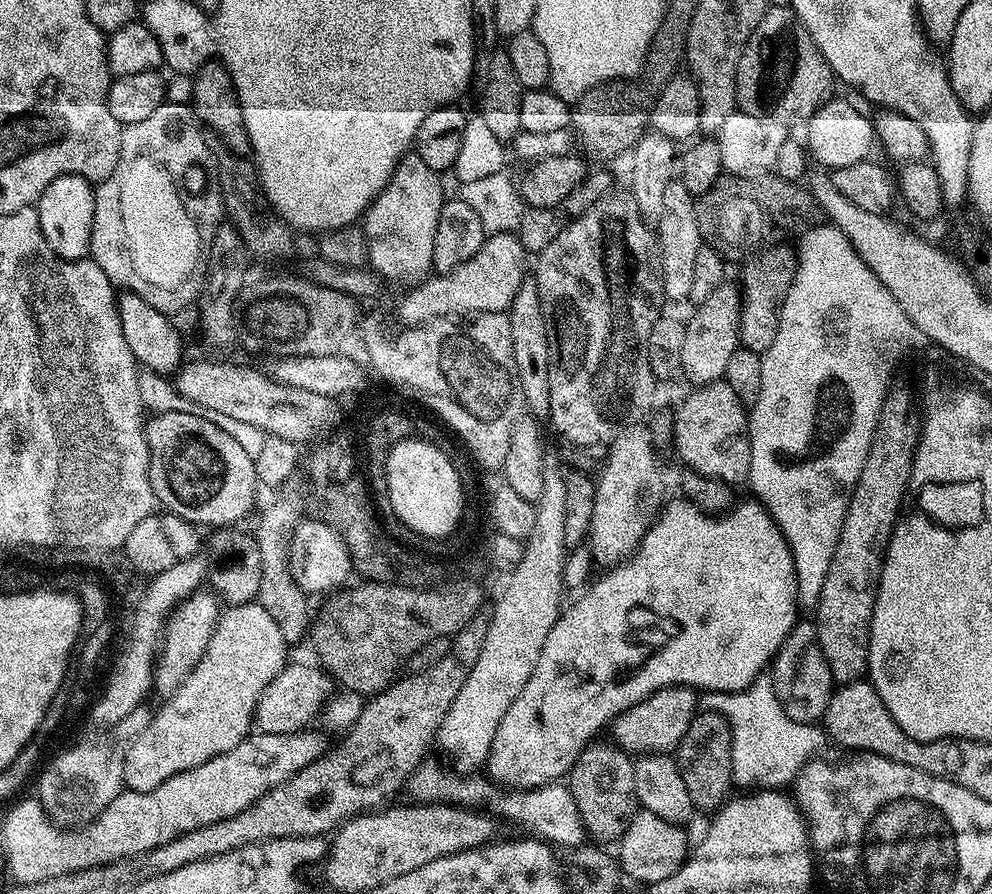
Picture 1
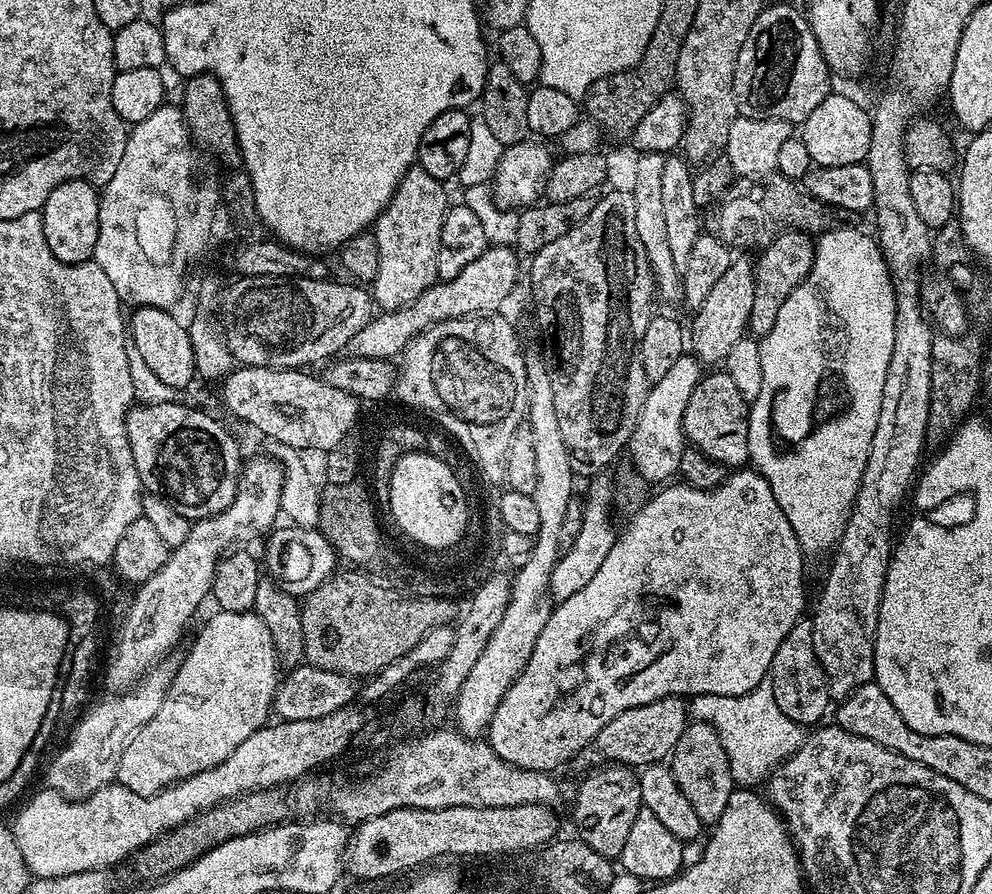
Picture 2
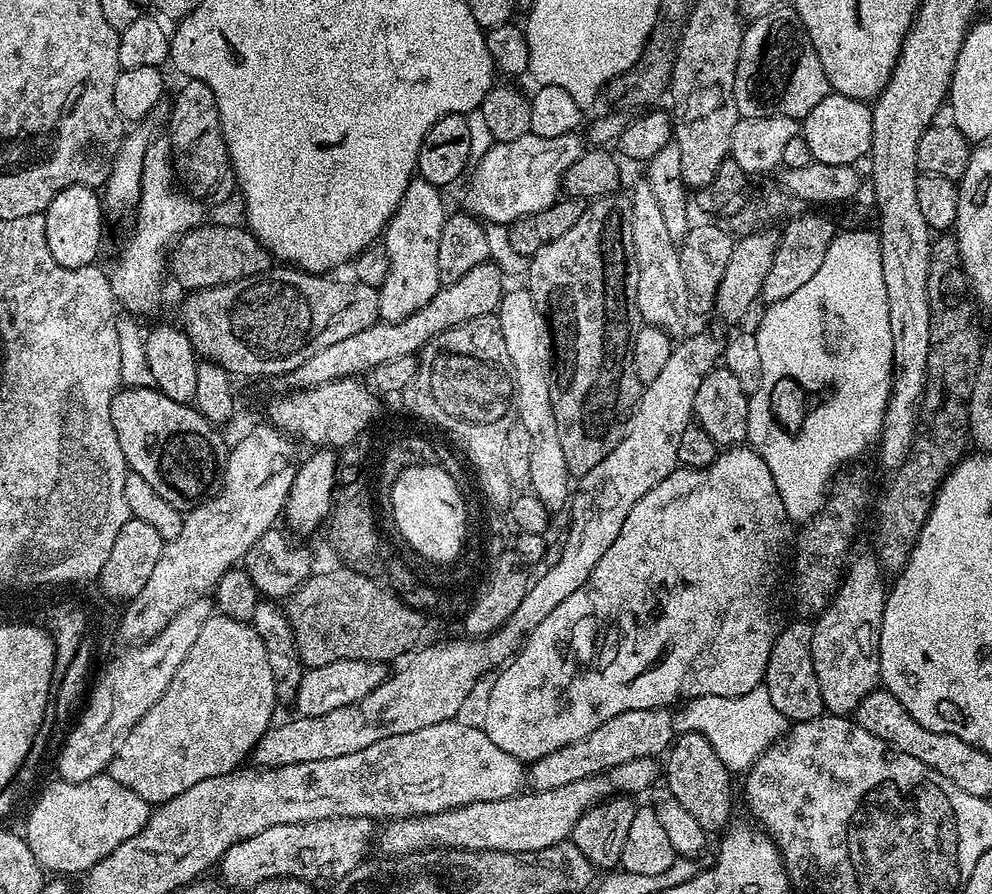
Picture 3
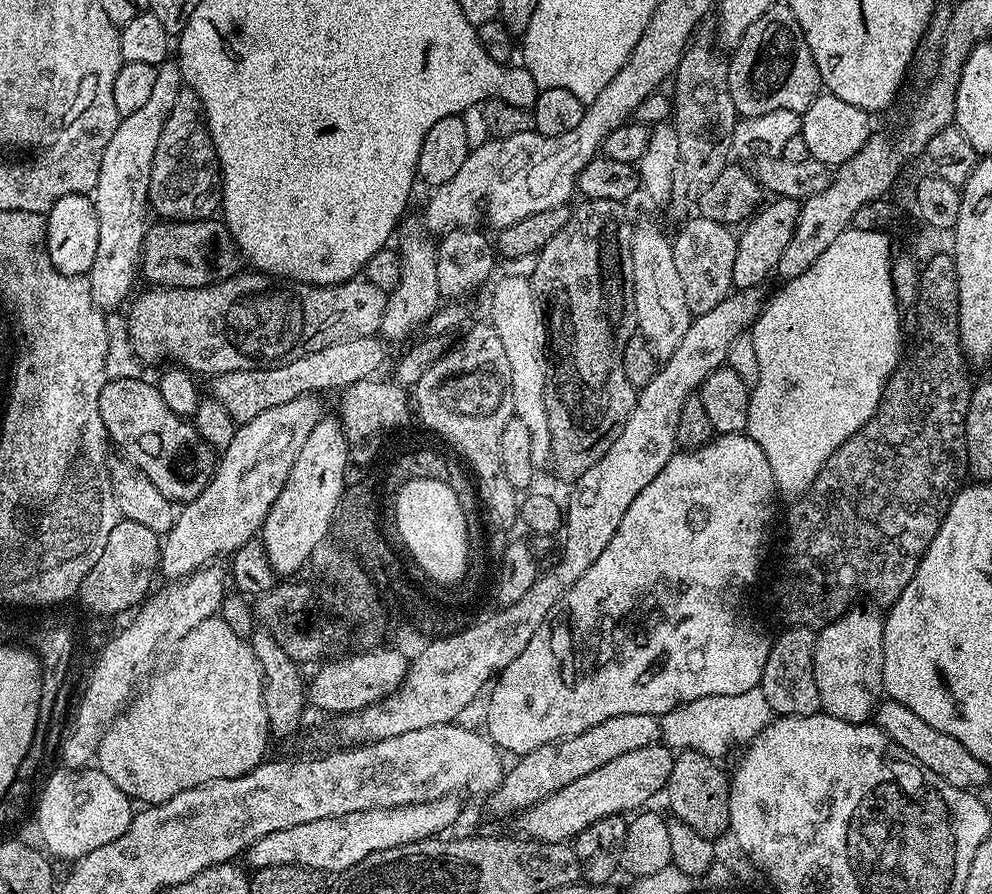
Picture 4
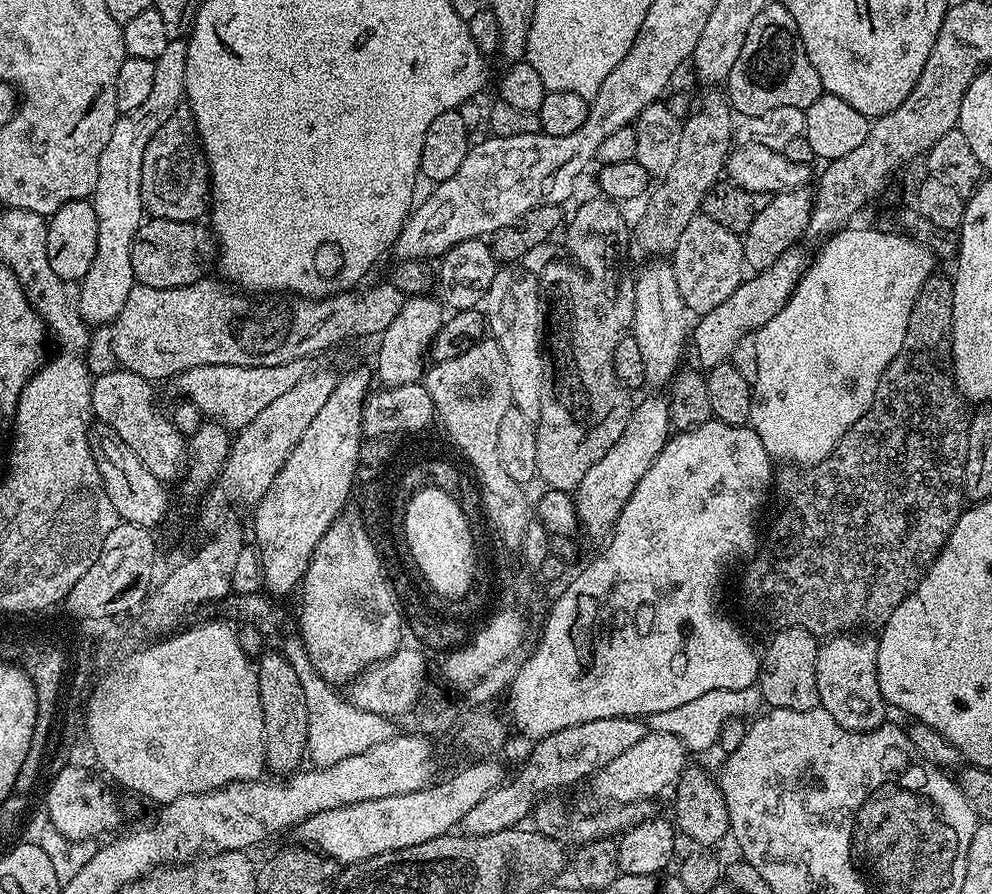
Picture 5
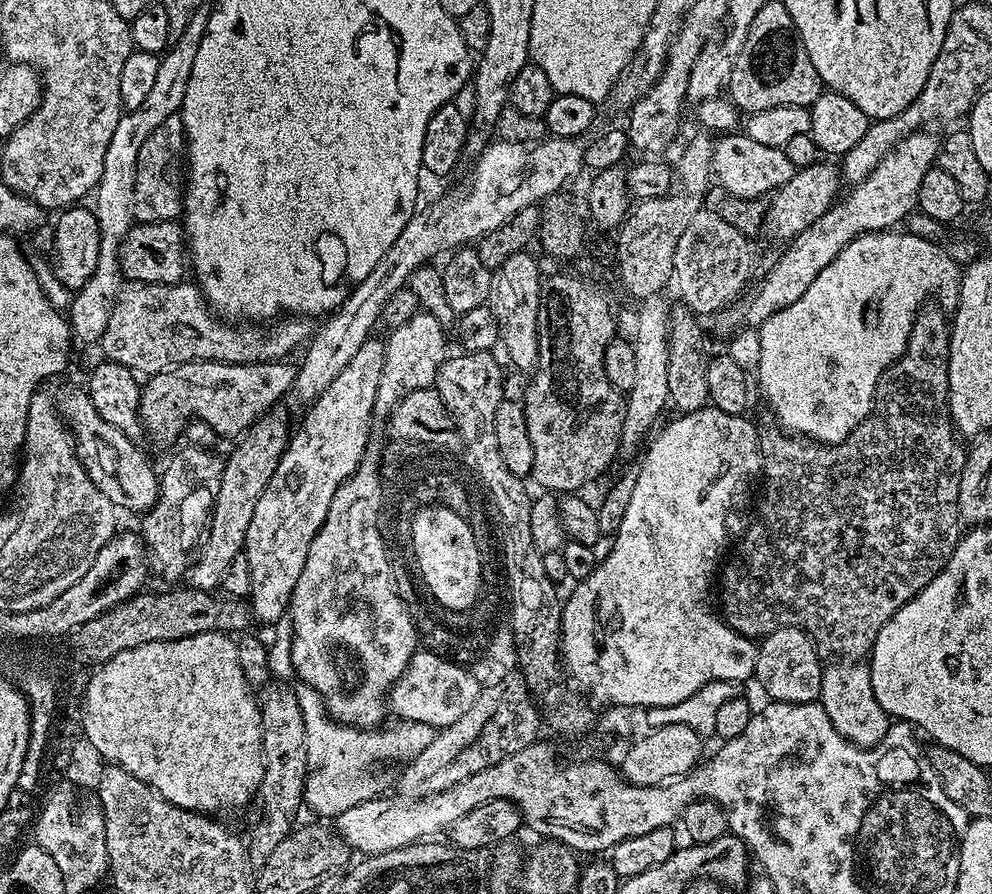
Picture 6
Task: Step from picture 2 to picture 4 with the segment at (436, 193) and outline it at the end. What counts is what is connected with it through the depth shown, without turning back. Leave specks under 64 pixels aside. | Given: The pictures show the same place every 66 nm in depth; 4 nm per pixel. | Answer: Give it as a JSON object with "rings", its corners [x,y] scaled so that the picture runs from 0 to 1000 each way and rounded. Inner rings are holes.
{"rings":[[[408,245],[401,255],[403,314],[391,332],[389,351],[385,353],[385,365],[382,369],[382,375],[391,383],[407,380],[414,371],[419,371],[422,367],[426,368],[446,340],[439,301],[441,274],[429,258],[428,252],[422,245],[419,246]]]}

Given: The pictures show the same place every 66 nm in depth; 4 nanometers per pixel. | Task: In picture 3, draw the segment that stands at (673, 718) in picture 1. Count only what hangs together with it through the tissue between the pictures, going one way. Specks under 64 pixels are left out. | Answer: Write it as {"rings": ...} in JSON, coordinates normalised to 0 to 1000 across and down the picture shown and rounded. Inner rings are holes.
{"rings":[[[671,792],[631,794],[627,799],[619,799],[615,808],[607,808],[607,812],[591,821],[591,826],[575,830],[575,834],[567,834],[567,839],[558,839],[558,843],[550,843],[535,851],[530,864],[531,871],[539,885],[549,886],[583,875],[583,870],[595,870],[604,864],[613,864],[619,857],[627,857],[627,852],[639,852],[639,848],[668,847],[676,838],[682,822],[677,802],[678,798]]]}

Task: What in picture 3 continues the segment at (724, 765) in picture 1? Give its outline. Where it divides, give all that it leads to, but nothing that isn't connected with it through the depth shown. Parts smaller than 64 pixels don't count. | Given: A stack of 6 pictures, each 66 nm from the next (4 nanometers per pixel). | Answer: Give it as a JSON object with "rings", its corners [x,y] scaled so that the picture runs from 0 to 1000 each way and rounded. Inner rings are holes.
{"rings":[[[689,819],[680,824],[679,831],[672,842],[672,850],[672,889],[683,893],[684,899],[703,917],[704,924],[708,924],[710,931],[722,933],[733,927],[739,916],[738,872],[740,872],[740,868],[732,857],[728,857],[728,848],[724,848],[724,843],[720,843],[720,834],[716,834],[716,830],[712,830],[712,826],[708,826],[708,821]]]}

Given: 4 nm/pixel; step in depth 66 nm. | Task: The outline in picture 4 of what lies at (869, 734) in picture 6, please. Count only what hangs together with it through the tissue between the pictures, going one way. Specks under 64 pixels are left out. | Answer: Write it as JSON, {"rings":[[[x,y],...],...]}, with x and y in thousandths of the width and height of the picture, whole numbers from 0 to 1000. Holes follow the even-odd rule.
{"rings":[[[860,678],[855,683],[848,687],[841,696],[837,696],[832,702],[823,707],[823,721],[821,723],[821,763],[825,766],[825,781],[830,795],[841,803],[849,803],[849,808],[861,808],[862,810],[874,810],[880,804],[881,798],[889,786],[891,773],[891,689],[882,679],[867,680]]]}

